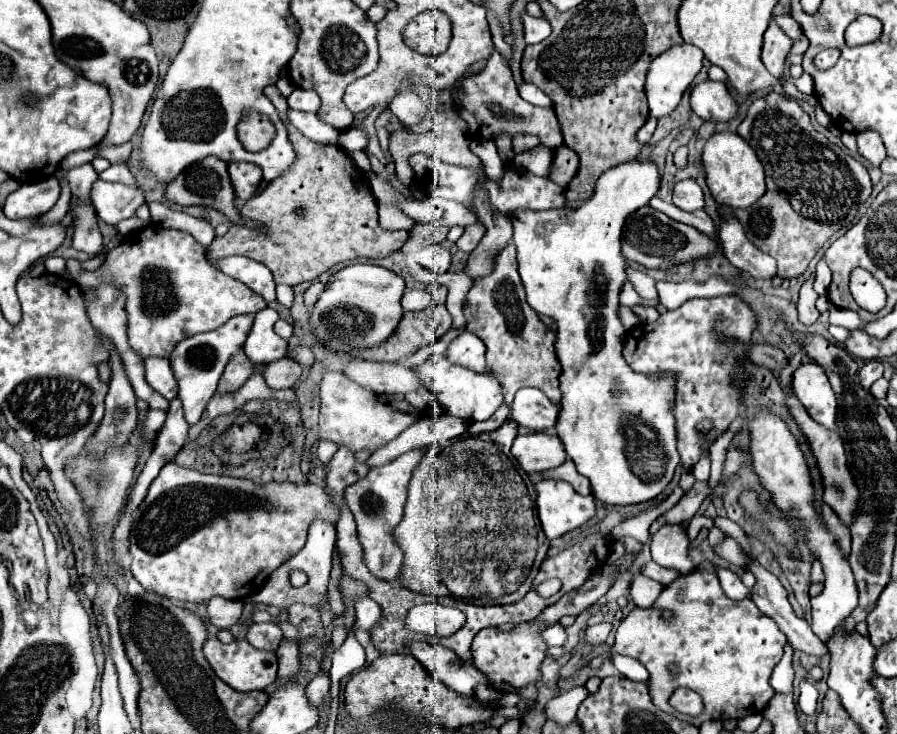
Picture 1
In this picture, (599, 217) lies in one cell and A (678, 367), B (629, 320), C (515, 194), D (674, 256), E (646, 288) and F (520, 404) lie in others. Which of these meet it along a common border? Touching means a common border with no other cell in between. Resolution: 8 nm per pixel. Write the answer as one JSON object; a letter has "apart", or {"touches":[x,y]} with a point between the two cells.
{"A":{"touches":[672,412]},"B":{"touches":[621,320]},"C":{"touches":[537,209]},"D":{"touches":[621,233]},"E":{"touches":[627,273]},"F":{"touches":[557,414]}}

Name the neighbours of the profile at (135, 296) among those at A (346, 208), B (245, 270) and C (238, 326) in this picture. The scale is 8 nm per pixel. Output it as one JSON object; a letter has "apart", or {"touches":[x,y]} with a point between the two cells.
{"A":{"touches":[206,256]},"B":{"touches":[239,281]},"C":{"touches":[209,330]}}

